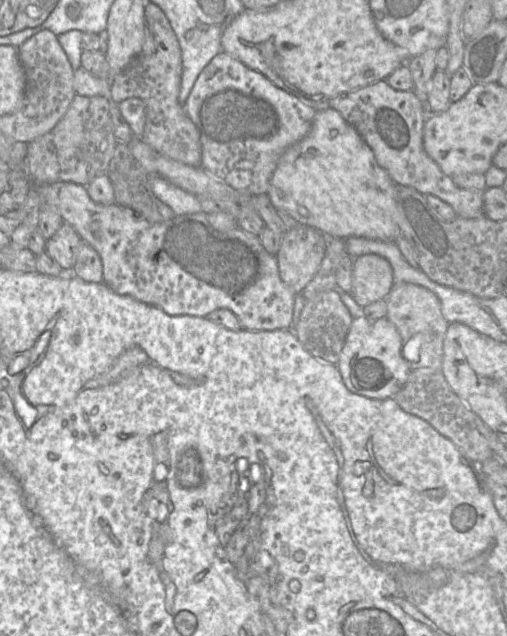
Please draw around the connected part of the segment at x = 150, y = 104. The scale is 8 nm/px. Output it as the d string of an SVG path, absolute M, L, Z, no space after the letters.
M146 2L145 17L154 35L155 52L151 55L141 54L115 77L111 88L111 102L121 103L128 98L141 99L146 106L146 123L141 139L165 157L192 167L200 167L200 134L178 100L182 73L178 39L158 5Z

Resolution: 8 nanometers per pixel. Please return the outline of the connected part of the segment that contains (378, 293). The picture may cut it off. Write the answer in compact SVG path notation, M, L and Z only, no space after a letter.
M373 253L354 258L351 294L361 307L386 299L393 285L393 269L386 258Z

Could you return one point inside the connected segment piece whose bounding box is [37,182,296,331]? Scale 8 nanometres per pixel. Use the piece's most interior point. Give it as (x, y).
(184, 266)

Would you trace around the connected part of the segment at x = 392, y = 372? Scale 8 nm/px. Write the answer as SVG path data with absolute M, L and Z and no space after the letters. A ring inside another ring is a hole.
M365 316L354 318L336 365L346 387L351 392L368 398L394 397L411 372L402 356L401 346L401 335L387 317L378 320L369 320Z

